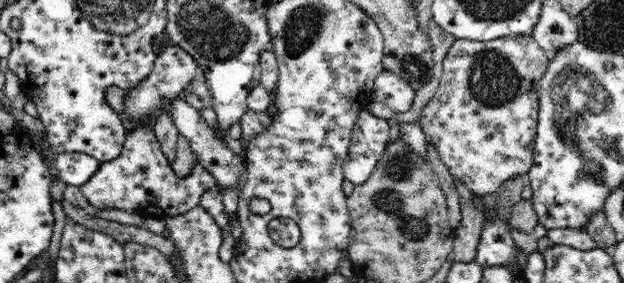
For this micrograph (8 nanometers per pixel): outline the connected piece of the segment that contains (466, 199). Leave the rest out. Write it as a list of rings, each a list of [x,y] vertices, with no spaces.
[[[455,181],[455,185],[462,209],[462,226],[455,231],[452,256],[455,261],[473,263],[476,260],[480,235],[485,225],[485,216],[474,206],[474,195],[465,185],[460,181]]]

